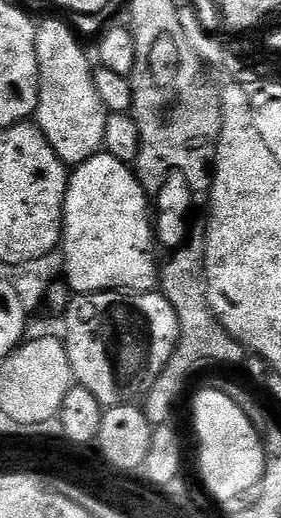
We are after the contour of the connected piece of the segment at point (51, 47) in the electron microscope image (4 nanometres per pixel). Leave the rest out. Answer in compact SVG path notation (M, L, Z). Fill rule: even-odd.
M49 19L37 28L35 53L41 74L41 100L37 102L35 123L47 141L51 141L57 156L66 165L76 165L86 163L102 150L107 112L99 101L99 93L95 93L94 64L89 64L81 48L82 40L70 24L69 27L57 19Z

